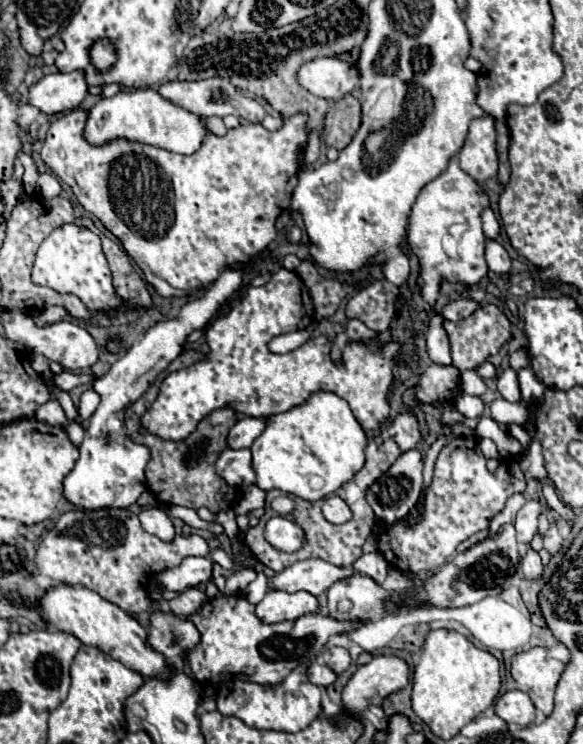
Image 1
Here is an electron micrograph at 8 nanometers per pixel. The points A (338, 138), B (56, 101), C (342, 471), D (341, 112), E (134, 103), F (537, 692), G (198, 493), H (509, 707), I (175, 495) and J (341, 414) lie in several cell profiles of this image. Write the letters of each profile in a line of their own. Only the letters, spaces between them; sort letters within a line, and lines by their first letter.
A D
B
C J
E
F
G I
H

